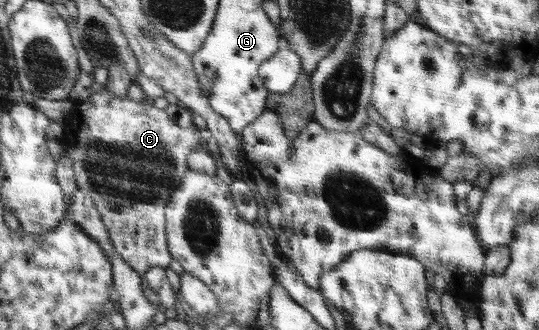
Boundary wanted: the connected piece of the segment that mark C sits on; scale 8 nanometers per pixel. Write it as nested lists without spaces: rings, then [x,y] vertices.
[[[105,87],[93,92],[86,103],[75,103],[64,126],[66,134],[60,143],[66,156],[72,160],[75,182],[91,198],[121,258],[140,274],[151,267],[169,267],[172,256],[167,246],[164,209],[169,196],[191,170],[189,156],[202,146],[199,131],[175,124],[165,110],[155,108],[150,101],[137,104],[128,97],[113,96]]]

